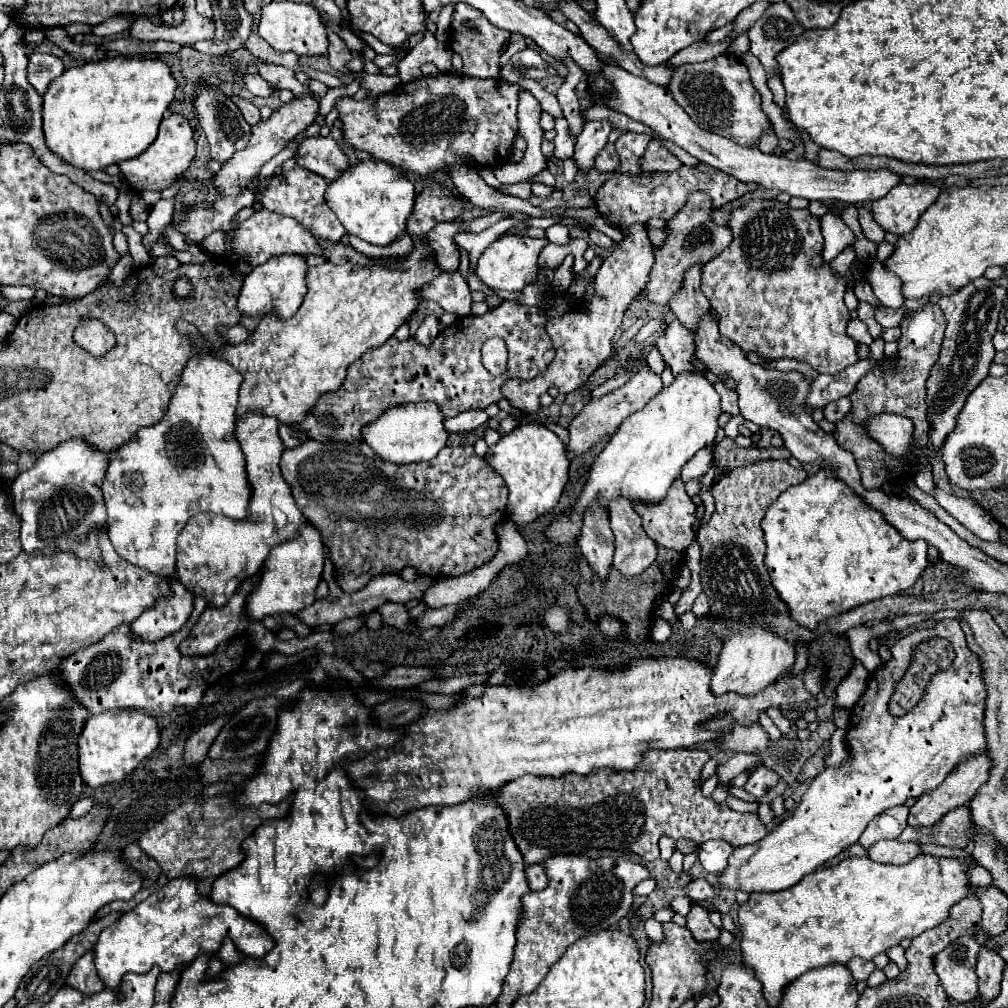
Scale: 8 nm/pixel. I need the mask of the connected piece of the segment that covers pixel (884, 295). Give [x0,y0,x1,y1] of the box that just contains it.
[867,262,905,308]

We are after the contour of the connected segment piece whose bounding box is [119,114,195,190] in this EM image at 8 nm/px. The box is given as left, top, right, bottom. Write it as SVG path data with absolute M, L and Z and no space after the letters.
M167 114L161 120L159 136L151 144L151 148L147 148L147 152L143 152L143 156L135 160L123 160L119 168L123 178L129 182L133 190L145 190L145 188L161 190L165 186L171 186L171 182L189 168L193 158L195 158L195 140L193 140L193 128L189 120L183 114Z

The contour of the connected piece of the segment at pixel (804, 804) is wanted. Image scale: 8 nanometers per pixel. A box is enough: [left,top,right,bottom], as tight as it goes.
[719,620,987,894]

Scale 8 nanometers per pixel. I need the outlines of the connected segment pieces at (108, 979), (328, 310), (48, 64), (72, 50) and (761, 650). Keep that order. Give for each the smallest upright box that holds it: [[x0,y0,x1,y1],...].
[[93,876,273,998],[221,184,465,426],[27,52,65,94],[45,27,99,62],[705,616,795,696]]

